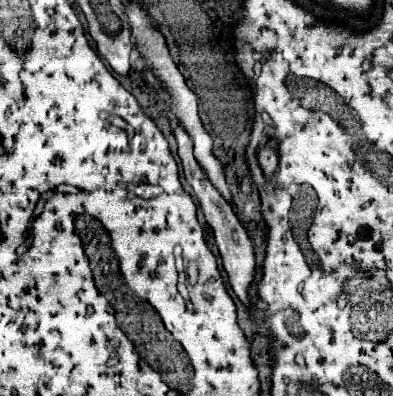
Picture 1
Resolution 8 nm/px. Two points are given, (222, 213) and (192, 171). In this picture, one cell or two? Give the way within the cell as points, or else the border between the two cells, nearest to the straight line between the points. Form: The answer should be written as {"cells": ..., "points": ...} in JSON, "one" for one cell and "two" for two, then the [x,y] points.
{"cells":"one","points":[[209,205]]}

